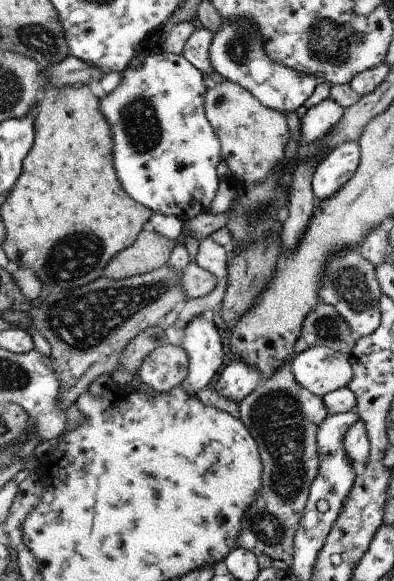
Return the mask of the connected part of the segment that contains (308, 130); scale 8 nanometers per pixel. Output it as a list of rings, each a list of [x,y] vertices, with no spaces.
[[[329,97],[309,108],[300,119],[300,145],[309,146],[321,140],[342,118],[344,110]]]

